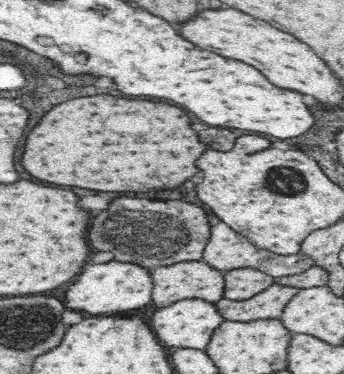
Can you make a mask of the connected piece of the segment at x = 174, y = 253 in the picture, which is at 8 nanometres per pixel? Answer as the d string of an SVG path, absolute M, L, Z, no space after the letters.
M123 195L111 201L109 207L109 211L101 211L91 221L89 241L100 251L93 258L95 263L108 263L115 255L115 259L123 259L123 263L159 267L199 261L203 257L203 247L207 245L210 229L207 213L199 205L185 201L149 201L139 199L139 195Z

